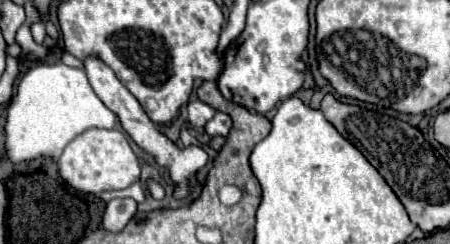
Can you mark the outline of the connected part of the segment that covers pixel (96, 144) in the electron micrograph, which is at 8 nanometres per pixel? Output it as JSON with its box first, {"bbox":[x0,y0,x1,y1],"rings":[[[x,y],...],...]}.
{"bbox":[59,128,141,194],"rings":[[[91,128],[79,134],[61,154],[59,158],[59,174],[61,178],[79,192],[85,194],[101,194],[105,190],[121,190],[139,180],[141,166],[139,160],[127,140],[127,136],[119,130],[99,130]]]}

